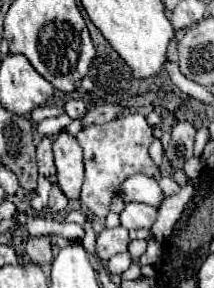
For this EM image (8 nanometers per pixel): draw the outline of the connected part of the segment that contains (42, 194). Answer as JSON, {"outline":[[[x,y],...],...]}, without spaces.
{"outline":[[[40,175],[40,179],[38,179],[38,187],[36,187],[36,195],[34,195],[32,201],[30,201],[30,207],[32,207],[36,213],[44,211],[44,207],[48,205],[48,193],[50,193],[50,187],[52,187],[52,183],[50,183],[44,175]]]}

